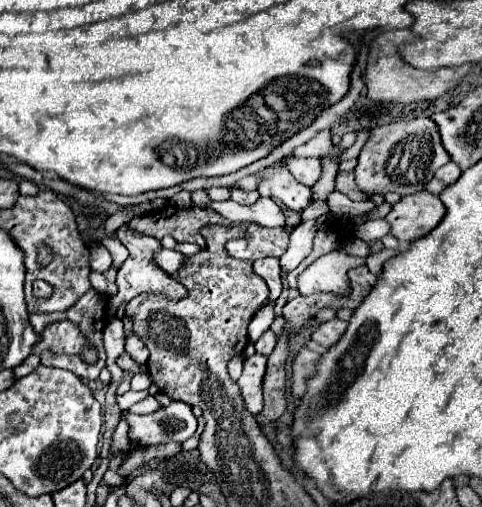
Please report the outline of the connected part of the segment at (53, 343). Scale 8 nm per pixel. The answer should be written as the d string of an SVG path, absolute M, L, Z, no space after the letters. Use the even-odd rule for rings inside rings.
M69 319L57 321L53 325L47 325L41 335L43 335L43 341L39 345L35 345L35 353L37 355L43 349L51 349L53 353L80 354L83 360L90 364L94 364L98 359L97 351L83 337L79 325L75 325ZM90 351L92 356L90 356Z

